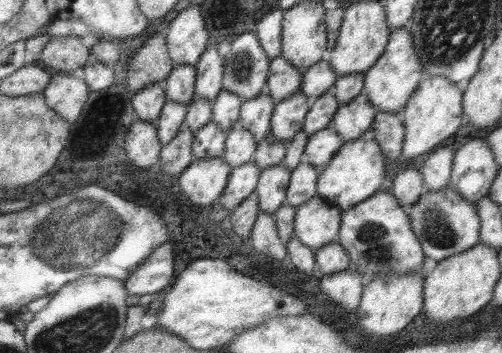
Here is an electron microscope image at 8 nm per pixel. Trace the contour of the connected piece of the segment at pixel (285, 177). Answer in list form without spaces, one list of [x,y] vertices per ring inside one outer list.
[[[281,163],[260,170],[255,192],[262,211],[272,214],[285,202],[290,172]]]

